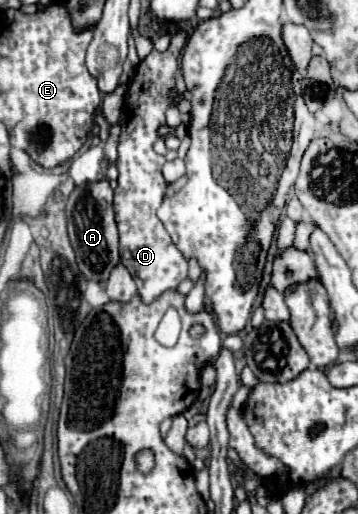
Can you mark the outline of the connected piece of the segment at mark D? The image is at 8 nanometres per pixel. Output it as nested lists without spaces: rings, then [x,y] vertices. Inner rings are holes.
[[[182,28],[173,35],[168,51],[152,51],[144,61],[140,61],[132,85],[126,97],[126,117],[122,121],[122,133],[118,141],[118,187],[114,189],[114,215],[120,233],[120,263],[136,279],[138,295],[144,303],[152,303],[156,297],[168,289],[176,289],[180,281],[186,279],[188,263],[182,253],[172,243],[162,221],[156,217],[156,209],[164,199],[166,181],[162,177],[164,157],[156,155],[152,145],[158,139],[158,125],[166,121],[168,91],[174,87],[174,75],[180,71],[178,57],[189,34]]]

